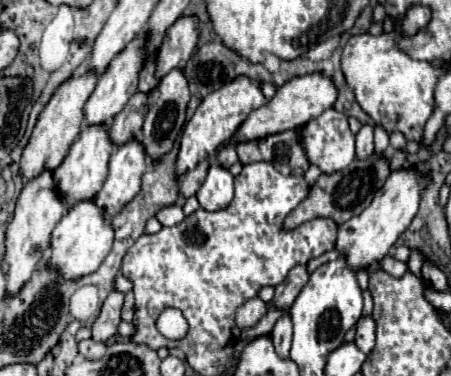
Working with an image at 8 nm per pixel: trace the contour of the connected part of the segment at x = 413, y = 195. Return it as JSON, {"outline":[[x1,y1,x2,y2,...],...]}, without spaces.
{"outline":[[396,170,388,176,384,188,376,192,372,204,360,216,352,216,352,220,344,222,338,228,336,250,344,256,348,268,358,272,360,268,372,268,380,264,380,260,390,252,398,236,408,228,408,224,416,216,420,192,424,190,424,186,426,178,422,178,416,170]]}

